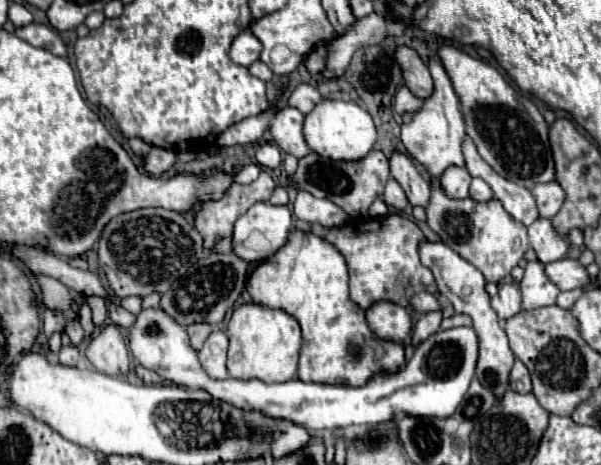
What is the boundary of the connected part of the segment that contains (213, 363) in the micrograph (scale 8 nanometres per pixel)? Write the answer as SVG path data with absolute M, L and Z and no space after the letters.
M221 330L211 332L211 336L205 340L203 348L199 350L199 362L205 368L205 372L211 378L217 380L225 380L229 378L227 368L225 368L225 360L227 360L227 336Z

